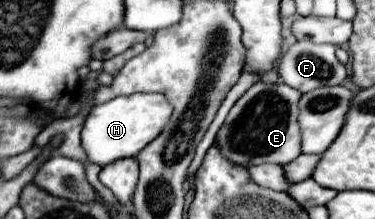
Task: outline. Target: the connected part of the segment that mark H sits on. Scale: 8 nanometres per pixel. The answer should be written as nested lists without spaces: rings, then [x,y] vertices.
[[[162,93],[120,95],[96,105],[82,129],[82,147],[88,155],[88,161],[104,167],[118,159],[136,157],[142,147],[146,147],[150,141],[154,141],[154,137],[162,133],[162,127],[166,127],[172,111],[174,109]]]

